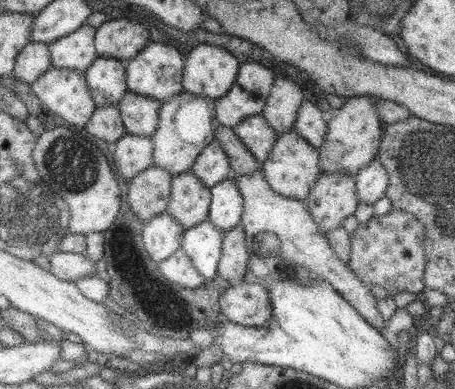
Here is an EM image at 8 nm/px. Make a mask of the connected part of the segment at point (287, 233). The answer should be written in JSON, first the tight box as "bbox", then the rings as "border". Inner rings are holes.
{"bbox":[231,165,385,332],"border":[[[262,165],[246,175],[231,174],[238,190],[244,198],[244,212],[241,216],[241,226],[245,230],[248,249],[248,268],[244,282],[262,283],[288,280],[293,284],[311,286],[313,282],[327,282],[353,308],[379,332],[385,328],[384,318],[377,308],[377,298],[374,297],[368,285],[363,284],[354,275],[352,269],[334,252],[329,240],[318,230],[318,224],[308,212],[307,203],[278,194],[266,180]],[[261,233],[276,234],[280,244],[270,250],[256,242]]]}

